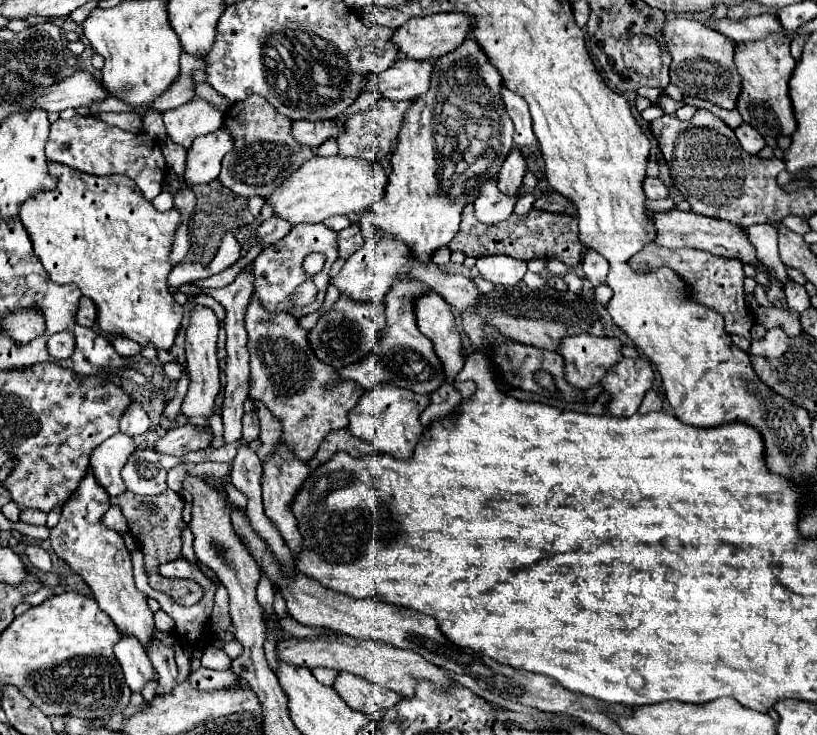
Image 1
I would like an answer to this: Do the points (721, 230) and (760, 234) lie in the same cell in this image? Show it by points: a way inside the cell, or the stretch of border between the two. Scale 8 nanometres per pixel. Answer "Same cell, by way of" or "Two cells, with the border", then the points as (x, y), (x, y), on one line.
Two cells, with the border (744, 228), (745, 236), (755, 246), (757, 259), (771, 269), (771, 276)

